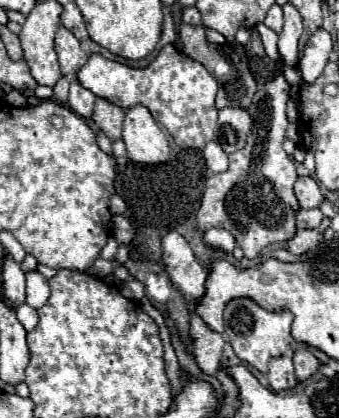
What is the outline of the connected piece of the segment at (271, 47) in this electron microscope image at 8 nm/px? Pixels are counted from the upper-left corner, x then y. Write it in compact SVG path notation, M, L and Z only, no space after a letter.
M257 31L257 33L261 35L261 41L263 41L267 55L275 61L279 57L279 53L277 53L277 33L275 31Z

